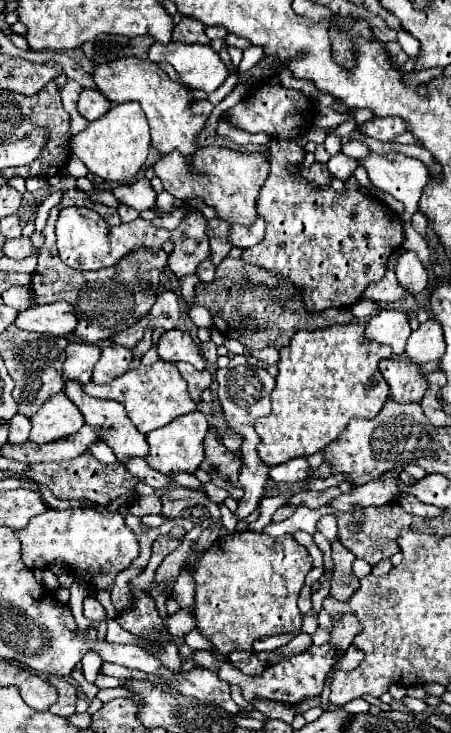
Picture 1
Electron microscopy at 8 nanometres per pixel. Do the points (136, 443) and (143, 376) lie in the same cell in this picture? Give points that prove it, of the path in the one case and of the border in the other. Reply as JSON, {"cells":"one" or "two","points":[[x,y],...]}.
{"cells":"two","points":[[85,385],[84,392],[96,398],[118,401],[122,406],[125,406],[126,414],[132,421],[132,424],[142,434],[146,435]]}

